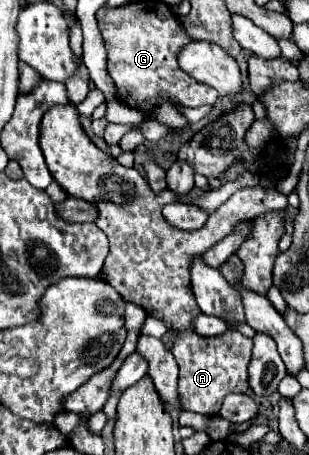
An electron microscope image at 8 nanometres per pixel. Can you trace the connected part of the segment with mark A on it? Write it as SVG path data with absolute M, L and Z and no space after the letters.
M74 104L52 106L44 114L40 124L40 148L44 152L50 174L70 196L84 198L94 204L106 204L98 206L100 218L96 220L98 228L104 230L110 240L110 254L106 256L102 270L108 278L108 284L112 284L124 300L140 304L148 316L160 318L166 328L174 332L176 342L172 346L172 354L180 366L178 382L184 408L212 416L214 412L220 412L226 394L244 394L248 390L246 368L251 360L252 340L237 330L213 336L213 340L212 337L196 332L194 318L200 316L200 308L196 306L196 298L190 288L188 266L192 254L210 250L216 242L232 234L240 222L252 220L268 210L284 210L288 206L286 196L276 188L242 188L216 212L212 212L208 222L196 234L170 226L162 216L160 206L168 202L190 204L196 198L208 194L212 188L194 188L184 196L176 196L168 188L164 188L160 194L154 194L148 182L134 168L120 166L110 154L104 154L90 140L80 124L80 114Z

